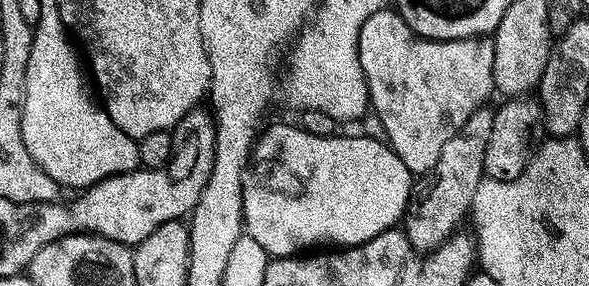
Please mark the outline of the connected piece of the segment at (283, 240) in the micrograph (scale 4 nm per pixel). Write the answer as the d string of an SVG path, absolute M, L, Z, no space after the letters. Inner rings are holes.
M288 122L288 124L272 124L268 129L265 127L263 131L257 135L252 145L252 155L248 158L248 167L244 170L244 228L246 229L247 235L254 238L254 242L258 242L258 246L262 246L262 250L266 250L269 257L272 258L283 258L285 256L294 256L303 253L305 250L312 250L315 244L328 244L324 246L359 246L365 244L370 238L374 238L378 234L382 234L388 228L397 227L401 223L404 211L408 208L408 199L412 193L412 186L414 183L413 172L404 165L402 158L398 158L398 154L389 146L383 139L371 140L368 136L343 136L343 134L337 134L334 136L319 136L318 134L306 134L306 130L297 128L295 123Z

